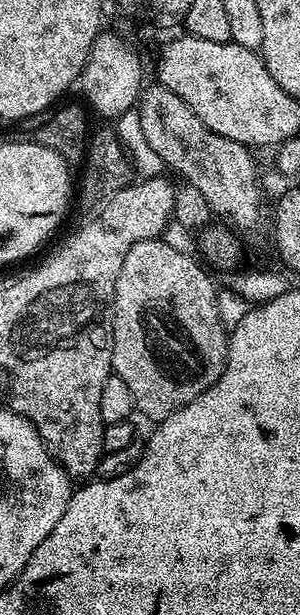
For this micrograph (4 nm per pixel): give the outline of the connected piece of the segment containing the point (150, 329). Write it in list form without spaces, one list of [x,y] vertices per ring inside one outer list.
[[[156,239],[133,243],[133,247],[129,247],[125,263],[121,263],[120,274],[114,283],[114,303],[111,305],[112,372],[127,384],[136,410],[152,417],[155,423],[164,421],[181,407],[193,403],[197,395],[217,383],[223,368],[227,366],[229,340],[228,330],[223,327],[219,317],[217,286],[207,278],[208,270],[199,269],[198,260],[183,261],[182,251],[165,242]]]

